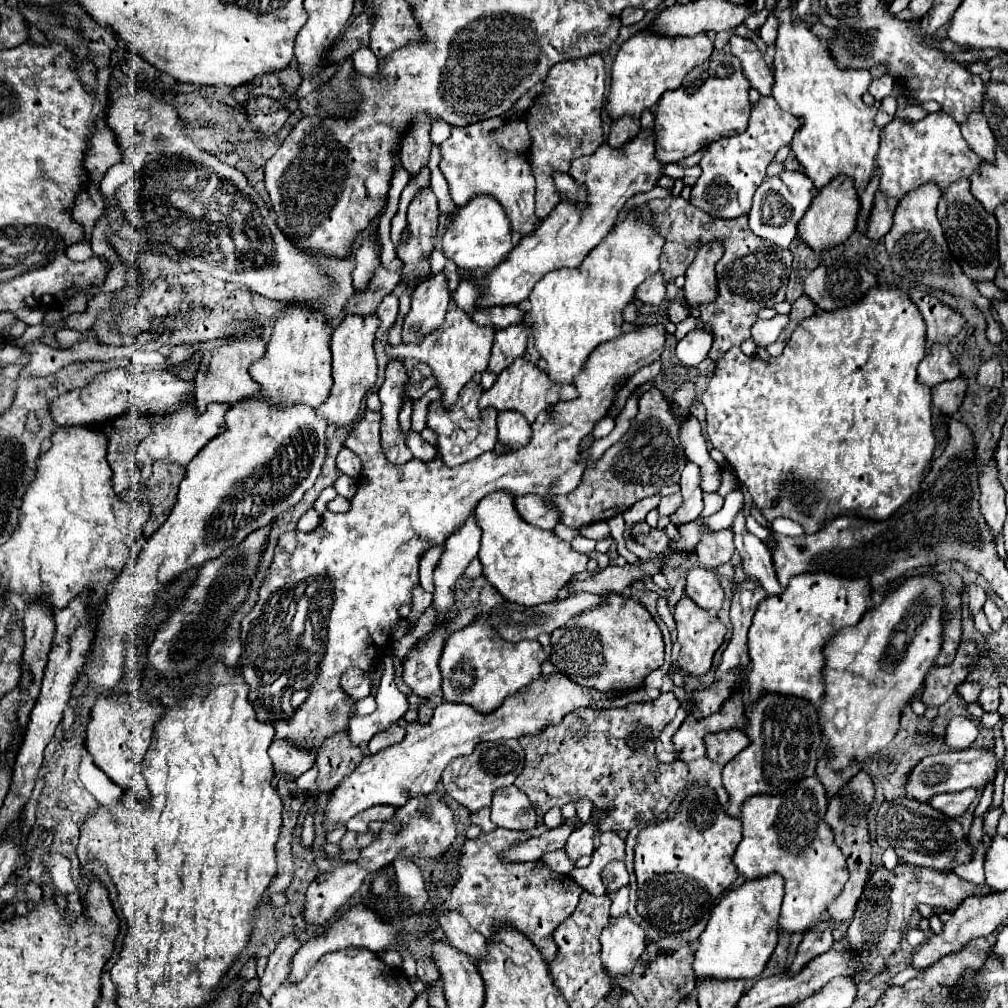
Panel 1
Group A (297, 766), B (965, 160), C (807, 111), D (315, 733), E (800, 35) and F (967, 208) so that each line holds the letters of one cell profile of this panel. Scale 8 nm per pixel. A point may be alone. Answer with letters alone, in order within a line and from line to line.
A
B
C E
D
F

